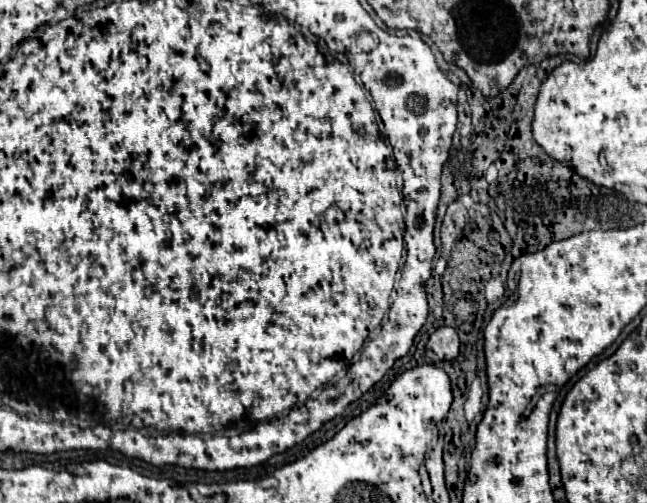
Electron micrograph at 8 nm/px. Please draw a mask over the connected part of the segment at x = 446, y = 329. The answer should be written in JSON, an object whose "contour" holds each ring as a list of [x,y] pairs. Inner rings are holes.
{"contour":[[[442,326],[438,328],[430,340],[428,340],[428,348],[440,358],[440,360],[454,360],[458,356],[458,346],[460,346],[460,340],[458,340],[458,334],[454,328],[450,326]]]}

